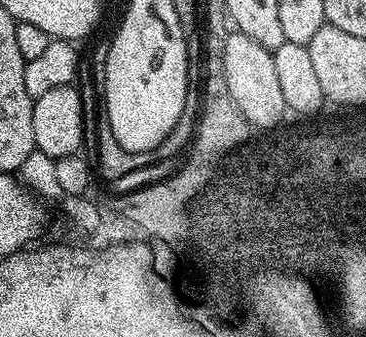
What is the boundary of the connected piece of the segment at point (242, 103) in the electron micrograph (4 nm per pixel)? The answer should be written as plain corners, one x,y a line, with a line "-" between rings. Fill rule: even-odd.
238,31
226,38
224,47
227,49
227,77
230,77
230,86
234,90
236,107
256,130
273,128
288,108
285,95
281,95
277,71
273,68
272,50
261,47
261,43
255,43
249,35

